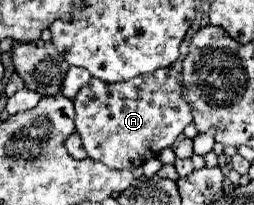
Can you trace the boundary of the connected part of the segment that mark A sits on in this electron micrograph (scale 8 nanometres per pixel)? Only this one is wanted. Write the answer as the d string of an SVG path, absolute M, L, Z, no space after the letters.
M174 67L158 69L146 77L134 77L122 81L122 85L106 85L106 81L90 79L74 97L76 107L76 131L82 137L84 149L90 159L102 161L110 169L134 169L146 159L156 157L164 147L170 147L176 137L192 123L192 107L182 99L182 75Z

